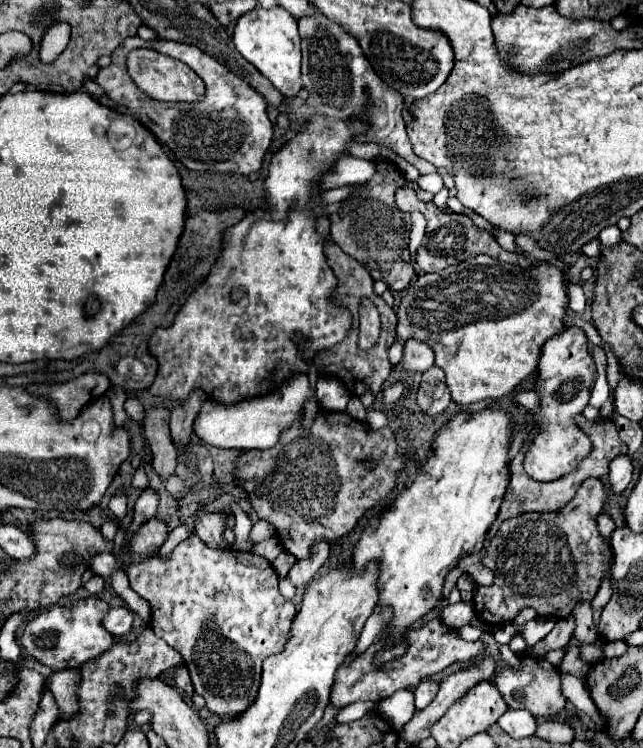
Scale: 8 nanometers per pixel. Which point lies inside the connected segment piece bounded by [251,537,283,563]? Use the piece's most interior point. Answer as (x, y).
(269, 550)

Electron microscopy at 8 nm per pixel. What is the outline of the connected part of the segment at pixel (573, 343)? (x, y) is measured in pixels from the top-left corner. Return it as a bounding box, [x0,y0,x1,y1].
[523,327,595,483]

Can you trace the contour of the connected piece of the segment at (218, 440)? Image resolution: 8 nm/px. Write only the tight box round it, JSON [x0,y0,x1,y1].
[195,375,315,449]

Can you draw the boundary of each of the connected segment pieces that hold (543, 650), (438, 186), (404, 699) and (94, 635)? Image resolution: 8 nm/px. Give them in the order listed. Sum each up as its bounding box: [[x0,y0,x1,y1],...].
[[525,615,575,659],[417,173,445,193],[379,689,415,731],[21,599,113,669]]

